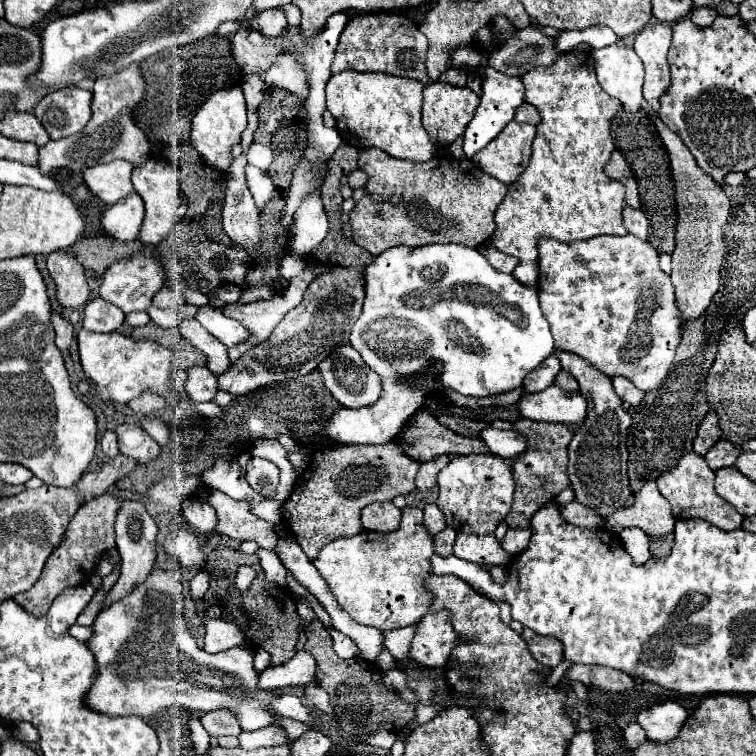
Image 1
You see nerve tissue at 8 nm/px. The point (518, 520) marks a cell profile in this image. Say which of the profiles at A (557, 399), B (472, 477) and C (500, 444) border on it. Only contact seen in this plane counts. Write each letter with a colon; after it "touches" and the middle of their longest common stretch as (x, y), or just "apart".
A: touches (543, 421)
B: touches (513, 490)
C: touches (526, 438)

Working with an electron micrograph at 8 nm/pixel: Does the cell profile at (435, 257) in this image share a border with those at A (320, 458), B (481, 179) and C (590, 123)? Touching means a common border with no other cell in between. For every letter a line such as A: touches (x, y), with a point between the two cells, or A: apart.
A: touches (370, 444)
B: touches (397, 246)
C: touches (522, 284)

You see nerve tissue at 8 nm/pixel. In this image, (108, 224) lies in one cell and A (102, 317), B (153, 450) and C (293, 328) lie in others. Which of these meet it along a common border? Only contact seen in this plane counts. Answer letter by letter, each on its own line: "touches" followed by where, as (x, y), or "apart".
A: apart
B: apart
C: apart

